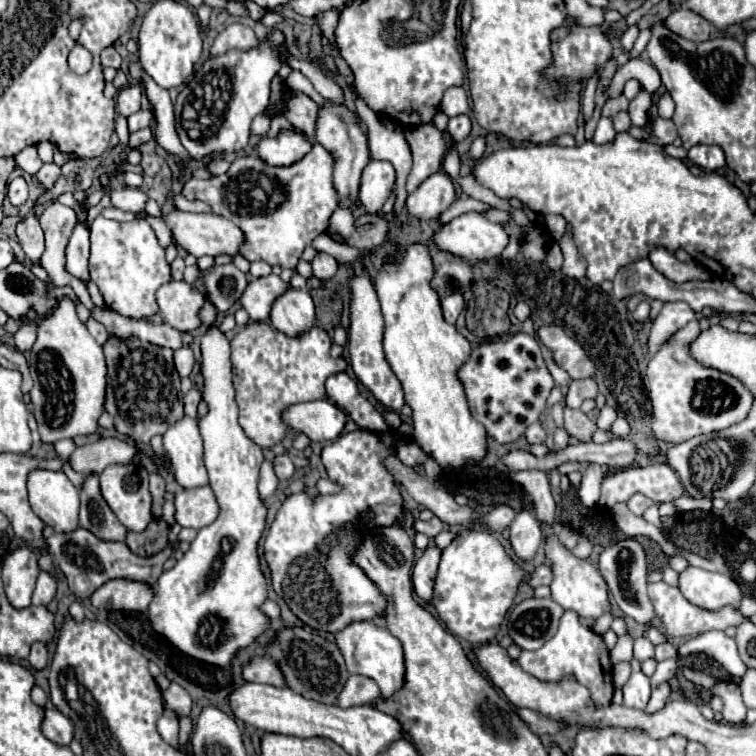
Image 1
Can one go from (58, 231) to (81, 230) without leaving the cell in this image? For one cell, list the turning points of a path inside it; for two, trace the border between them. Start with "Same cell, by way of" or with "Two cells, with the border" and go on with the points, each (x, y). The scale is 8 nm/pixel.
Two cells, with the border (79, 222), (71, 233), (71, 238), (66, 248), (66, 270), (72, 276), (85, 282), (85, 284)

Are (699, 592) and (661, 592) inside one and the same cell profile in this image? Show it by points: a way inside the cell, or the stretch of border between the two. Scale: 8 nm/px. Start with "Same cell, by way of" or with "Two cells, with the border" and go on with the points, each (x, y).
Two cells, with the border (677, 587), (680, 589), (682, 596), (690, 604), (694, 604), (694, 606), (711, 611), (718, 611), (727, 605), (738, 608)

